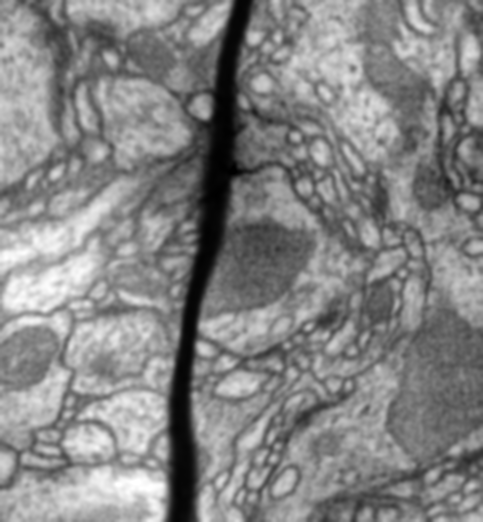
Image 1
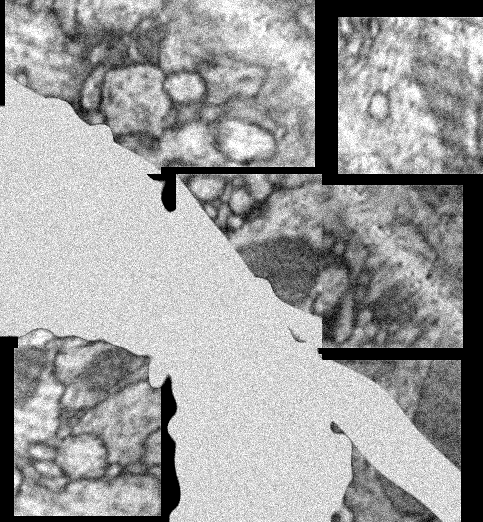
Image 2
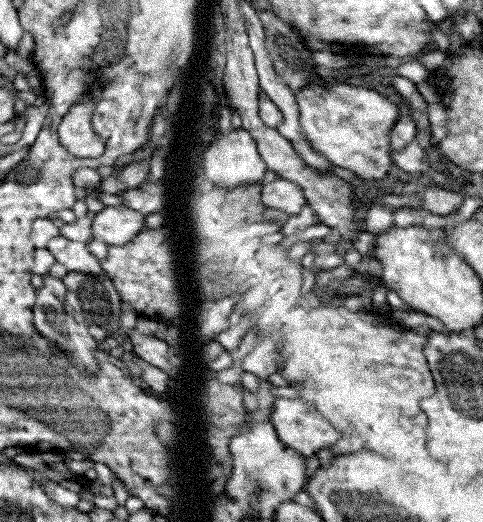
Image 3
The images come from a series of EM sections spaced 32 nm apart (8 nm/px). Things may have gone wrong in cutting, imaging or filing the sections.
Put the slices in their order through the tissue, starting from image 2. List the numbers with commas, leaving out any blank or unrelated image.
2, 1, 3

